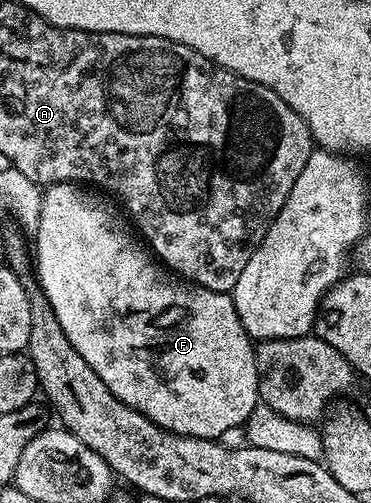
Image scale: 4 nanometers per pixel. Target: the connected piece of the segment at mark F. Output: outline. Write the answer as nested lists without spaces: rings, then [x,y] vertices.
[[[79,182],[52,184],[42,193],[39,222],[33,228],[35,233],[33,266],[35,262],[35,272],[39,275],[37,283],[46,294],[47,301],[53,306],[53,314],[57,314],[57,322],[61,322],[61,330],[65,330],[69,342],[73,342],[77,354],[81,354],[81,358],[85,358],[85,362],[93,366],[97,378],[101,378],[101,382],[105,382],[105,386],[109,386],[109,390],[118,400],[125,402],[125,406],[133,406],[133,410],[145,414],[145,418],[149,418],[157,426],[161,426],[167,432],[176,432],[179,436],[200,436],[206,440],[223,438],[230,428],[238,429],[246,424],[254,408],[261,403],[259,375],[255,365],[256,345],[247,335],[245,326],[241,326],[241,318],[237,318],[237,306],[233,306],[231,293],[200,288],[199,285],[192,284],[168,271],[144,247],[140,237],[132,231],[128,221],[121,215],[120,209],[114,203],[111,205],[106,198],[108,199],[102,191],[92,190]]]

